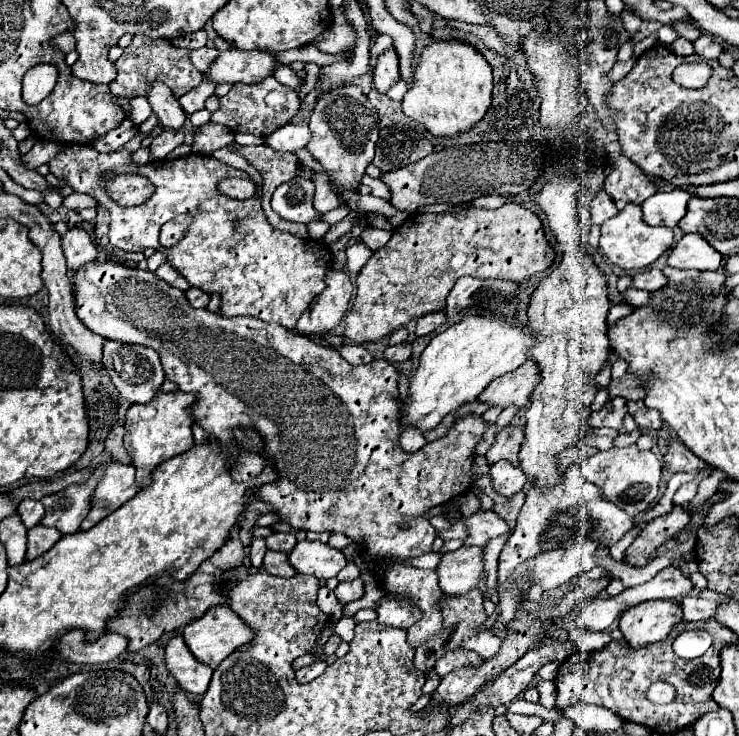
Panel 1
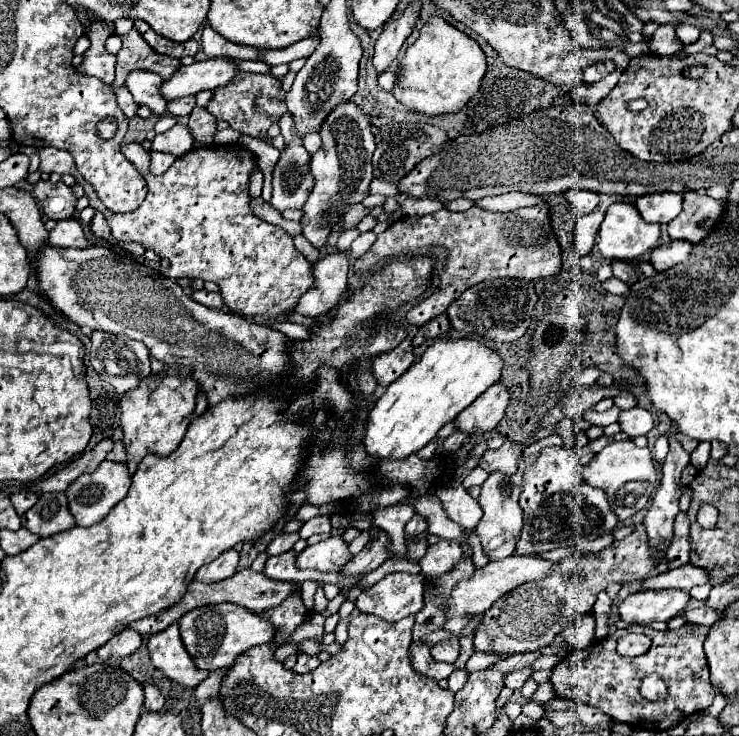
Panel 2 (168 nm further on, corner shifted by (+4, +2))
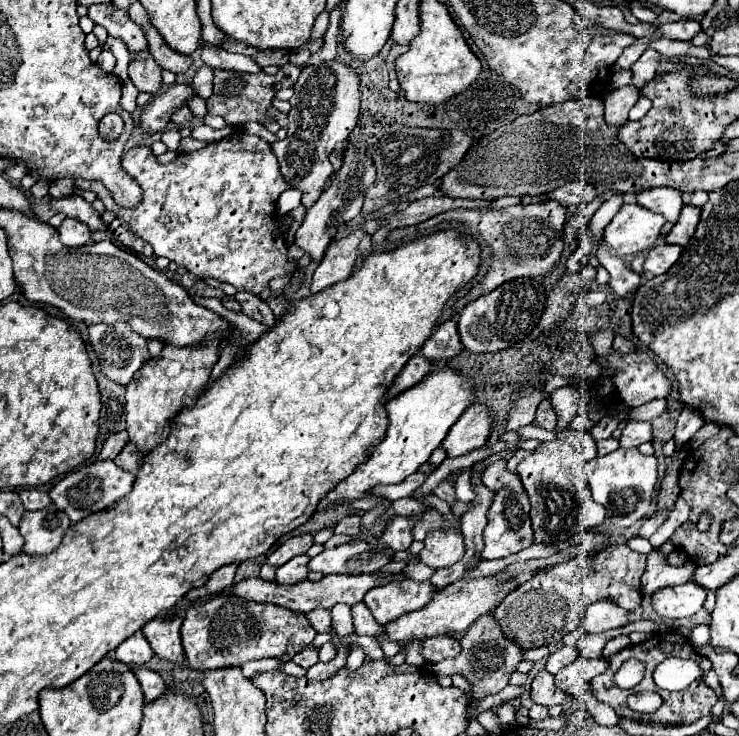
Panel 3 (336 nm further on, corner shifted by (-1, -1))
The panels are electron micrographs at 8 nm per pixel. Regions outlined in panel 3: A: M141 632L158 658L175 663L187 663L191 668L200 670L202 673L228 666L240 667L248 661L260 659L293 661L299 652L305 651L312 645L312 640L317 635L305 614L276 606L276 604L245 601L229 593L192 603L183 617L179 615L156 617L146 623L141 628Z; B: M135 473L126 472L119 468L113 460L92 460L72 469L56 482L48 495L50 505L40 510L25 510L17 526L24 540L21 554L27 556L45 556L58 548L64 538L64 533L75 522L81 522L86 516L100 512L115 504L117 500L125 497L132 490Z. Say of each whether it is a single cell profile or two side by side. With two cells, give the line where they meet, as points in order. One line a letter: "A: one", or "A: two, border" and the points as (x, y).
A: two, border (183, 617), (179, 633), (185, 662)
B: two, border (51, 503), (63, 511), (73, 522)

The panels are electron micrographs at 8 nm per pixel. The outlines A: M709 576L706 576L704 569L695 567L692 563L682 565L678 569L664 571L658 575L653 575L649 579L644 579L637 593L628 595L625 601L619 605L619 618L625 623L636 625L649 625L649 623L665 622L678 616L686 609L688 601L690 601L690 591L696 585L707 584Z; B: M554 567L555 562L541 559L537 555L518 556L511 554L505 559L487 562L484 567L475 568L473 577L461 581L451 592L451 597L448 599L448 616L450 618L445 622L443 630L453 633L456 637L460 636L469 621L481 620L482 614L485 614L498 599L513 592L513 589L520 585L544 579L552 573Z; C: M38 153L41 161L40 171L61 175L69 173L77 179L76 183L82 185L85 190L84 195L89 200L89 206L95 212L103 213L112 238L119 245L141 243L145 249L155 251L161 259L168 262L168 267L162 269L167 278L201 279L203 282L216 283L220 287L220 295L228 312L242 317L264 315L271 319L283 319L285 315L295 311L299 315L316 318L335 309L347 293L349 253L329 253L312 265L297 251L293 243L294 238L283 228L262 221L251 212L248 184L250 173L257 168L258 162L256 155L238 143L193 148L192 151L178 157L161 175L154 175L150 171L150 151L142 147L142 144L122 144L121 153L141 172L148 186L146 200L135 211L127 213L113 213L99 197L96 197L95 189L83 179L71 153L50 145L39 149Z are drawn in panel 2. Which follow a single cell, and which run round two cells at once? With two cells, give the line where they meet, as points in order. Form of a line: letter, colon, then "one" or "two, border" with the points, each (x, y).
A: two, border (639, 590), (674, 588), (688, 592)
B: two, border (481, 615), (467, 614), (450, 617)
C: two, border (313, 265), (312, 286), (296, 302), (294, 310)

